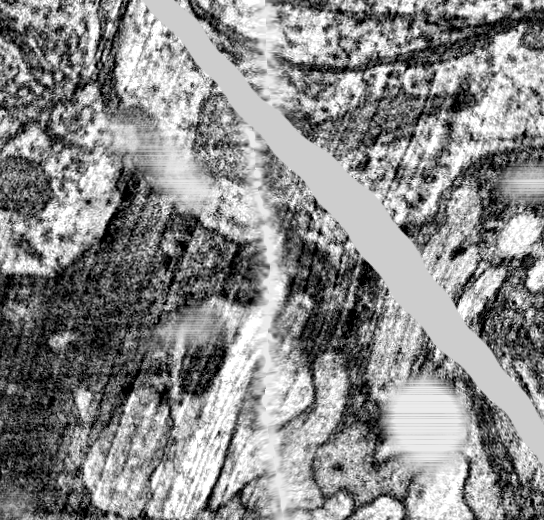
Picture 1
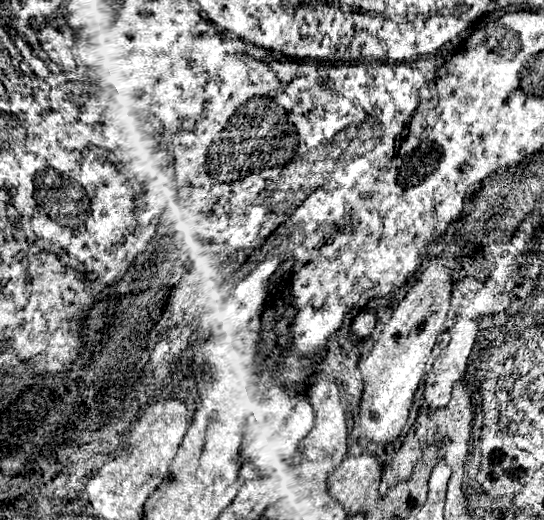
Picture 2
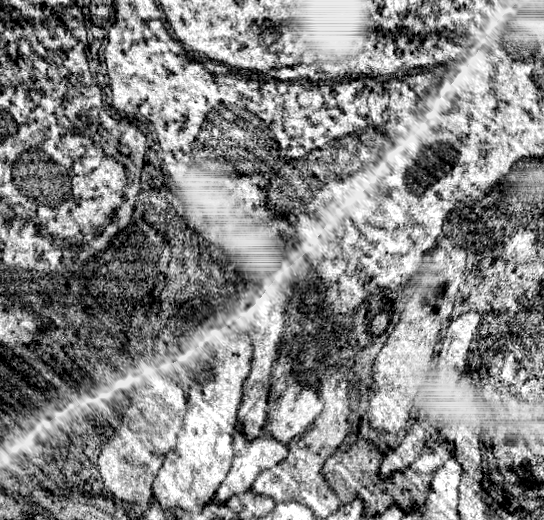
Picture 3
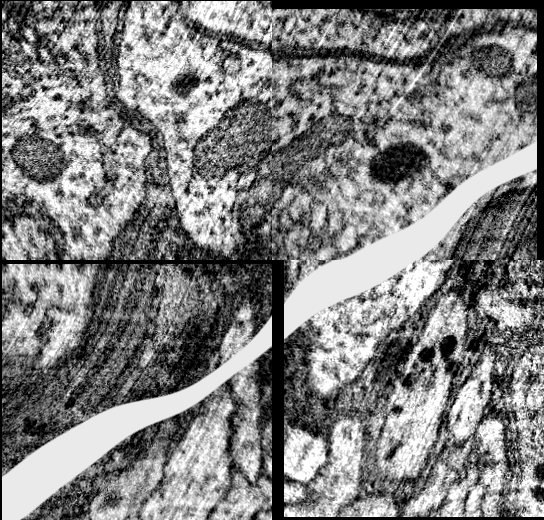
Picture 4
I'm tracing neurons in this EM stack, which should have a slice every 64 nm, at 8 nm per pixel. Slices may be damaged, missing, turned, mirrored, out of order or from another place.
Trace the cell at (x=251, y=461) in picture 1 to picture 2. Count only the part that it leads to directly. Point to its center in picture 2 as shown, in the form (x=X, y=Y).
(x=258, y=492)

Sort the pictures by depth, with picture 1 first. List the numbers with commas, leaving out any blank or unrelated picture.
1, 3, 2, 4

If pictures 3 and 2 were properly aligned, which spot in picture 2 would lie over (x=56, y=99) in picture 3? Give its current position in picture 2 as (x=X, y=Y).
(x=65, y=105)

